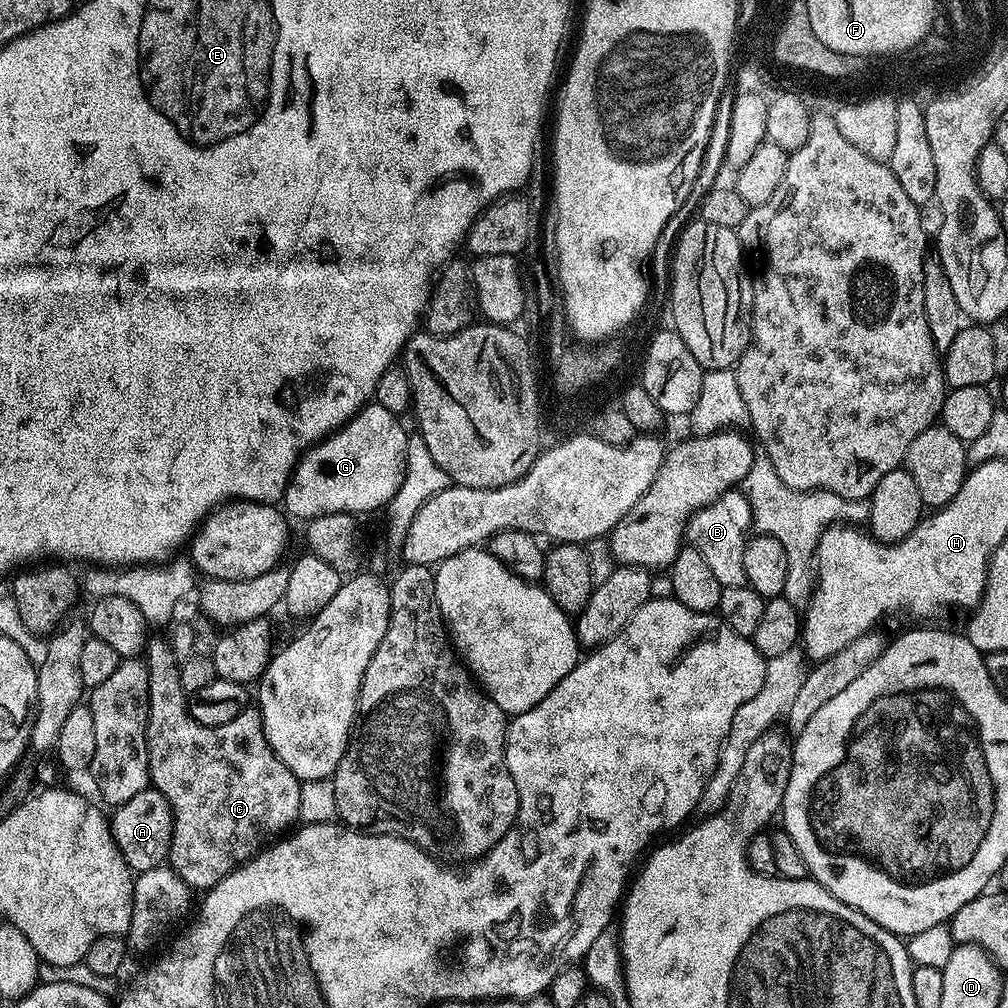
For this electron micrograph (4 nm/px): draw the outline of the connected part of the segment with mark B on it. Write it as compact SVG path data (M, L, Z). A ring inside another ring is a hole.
M743 491L723 492L713 504L698 510L688 519L686 529L687 547L698 550L702 559L710 566L714 578L718 578L721 588L747 584L746 569L742 567L742 554L746 543L744 531L752 524L752 511Z

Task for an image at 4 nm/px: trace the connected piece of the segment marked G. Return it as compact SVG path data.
M369 402L331 436L311 445L288 480L283 511L293 521L307 522L335 512L359 514L387 506L398 494L398 486L402 486L406 474L410 432L400 425L400 420L397 413Z

